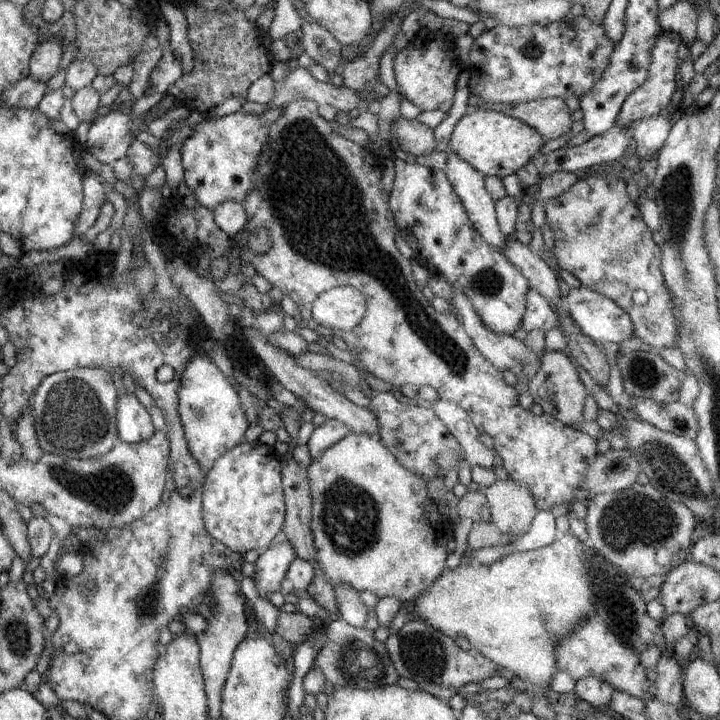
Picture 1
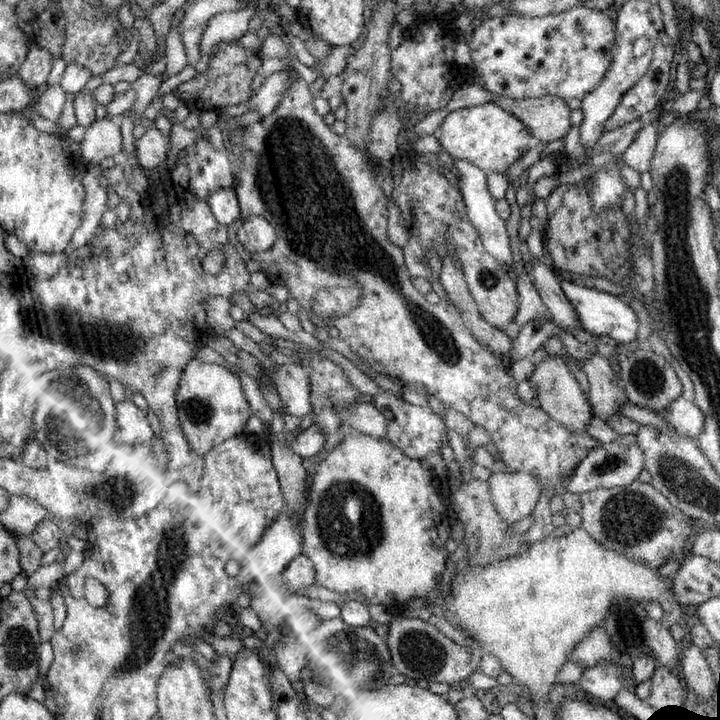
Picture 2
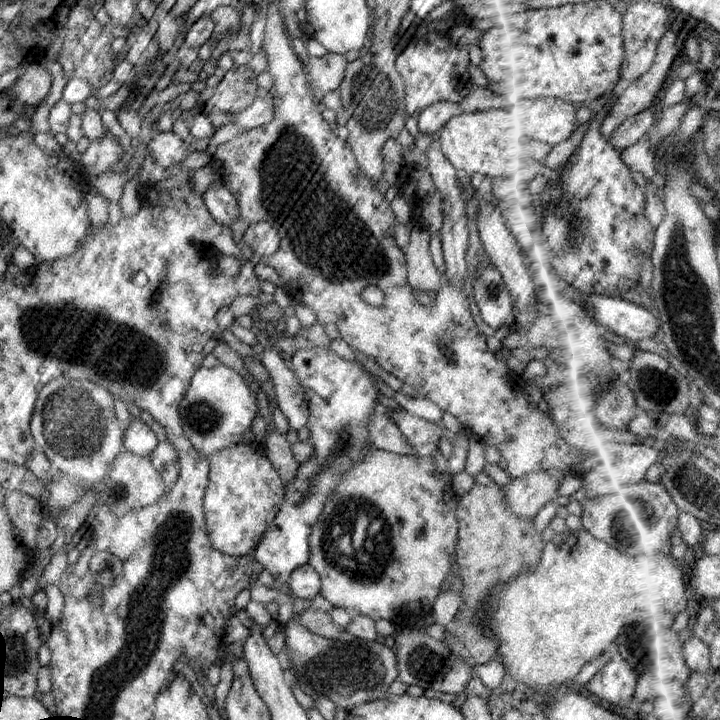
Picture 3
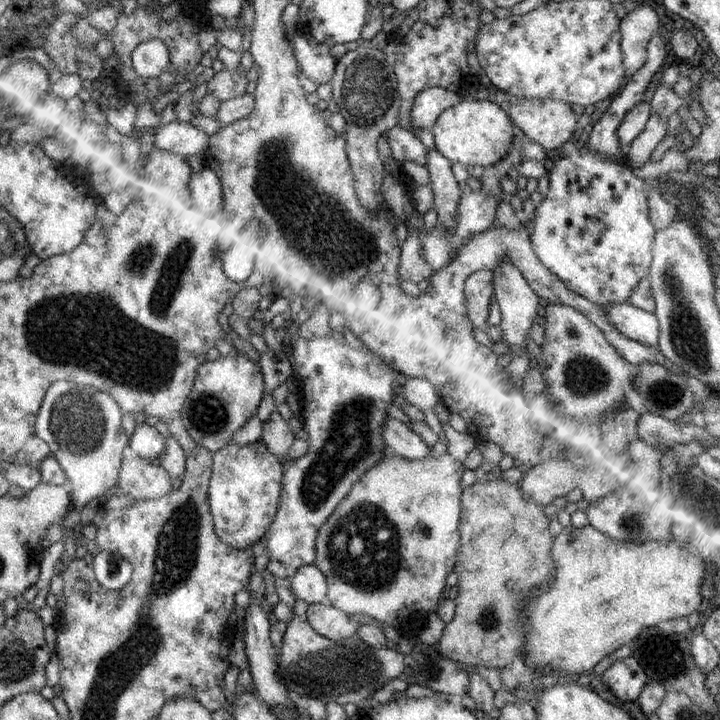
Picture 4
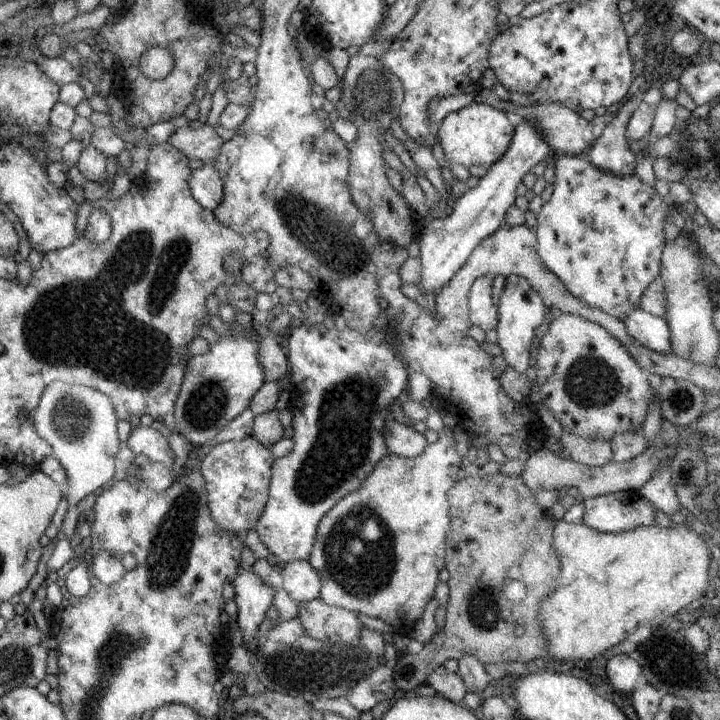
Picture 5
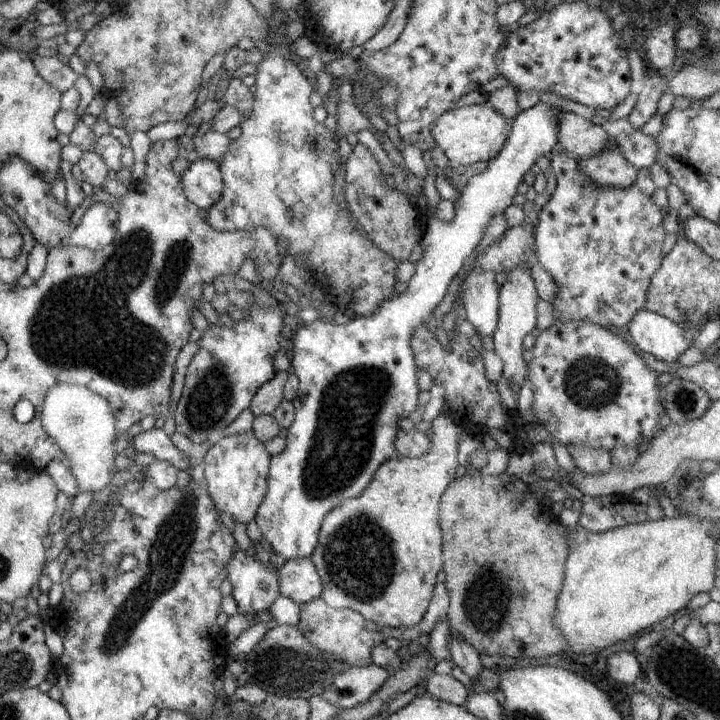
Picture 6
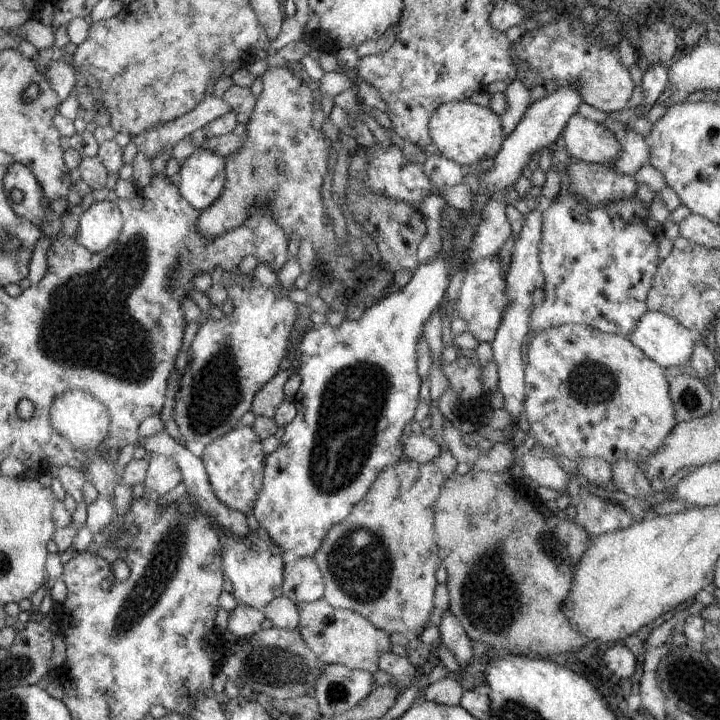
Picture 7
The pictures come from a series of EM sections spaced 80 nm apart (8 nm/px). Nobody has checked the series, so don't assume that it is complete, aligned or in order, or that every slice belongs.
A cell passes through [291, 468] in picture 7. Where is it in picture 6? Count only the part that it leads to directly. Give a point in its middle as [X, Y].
[356, 379]

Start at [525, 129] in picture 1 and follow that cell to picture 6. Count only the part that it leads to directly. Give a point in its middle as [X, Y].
[473, 134]

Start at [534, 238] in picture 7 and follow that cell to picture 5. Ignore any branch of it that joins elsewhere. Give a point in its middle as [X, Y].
[521, 311]

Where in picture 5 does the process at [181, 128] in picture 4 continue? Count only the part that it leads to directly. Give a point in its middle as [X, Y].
[203, 143]

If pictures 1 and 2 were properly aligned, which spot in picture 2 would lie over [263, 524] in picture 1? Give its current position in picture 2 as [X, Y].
[260, 521]

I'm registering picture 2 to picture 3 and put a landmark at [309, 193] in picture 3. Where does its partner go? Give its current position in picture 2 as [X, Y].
[305, 184]

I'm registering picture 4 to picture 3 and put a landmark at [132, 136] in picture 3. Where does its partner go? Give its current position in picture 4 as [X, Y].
[125, 128]

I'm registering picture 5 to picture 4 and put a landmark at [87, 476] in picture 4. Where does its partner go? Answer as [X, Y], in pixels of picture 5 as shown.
[81, 472]

